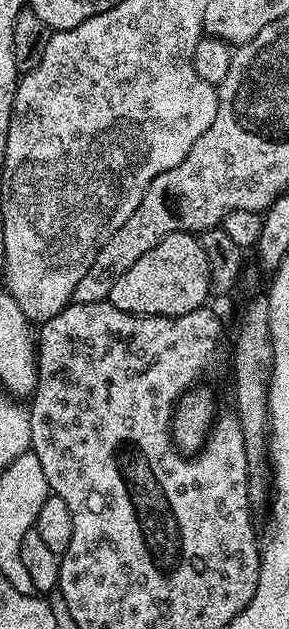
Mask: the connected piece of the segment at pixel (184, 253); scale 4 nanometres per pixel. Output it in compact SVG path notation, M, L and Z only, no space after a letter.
M174 232L161 238L153 250L145 250L145 254L117 278L109 303L134 316L180 316L204 307L208 303L207 296L211 295L209 262L199 236Z

